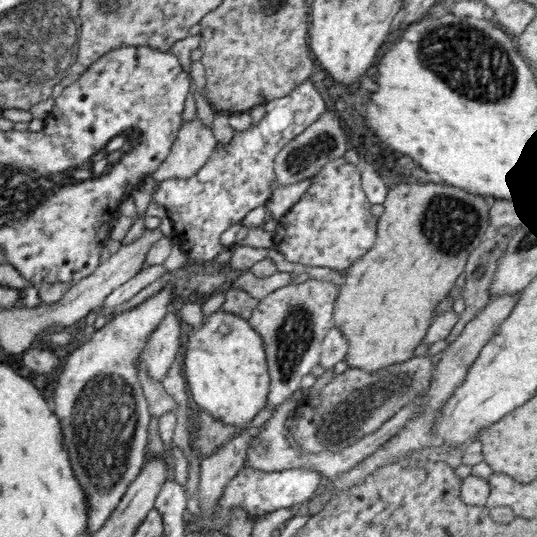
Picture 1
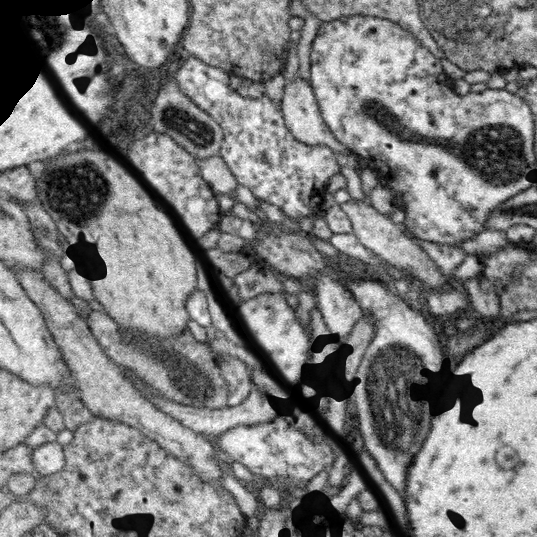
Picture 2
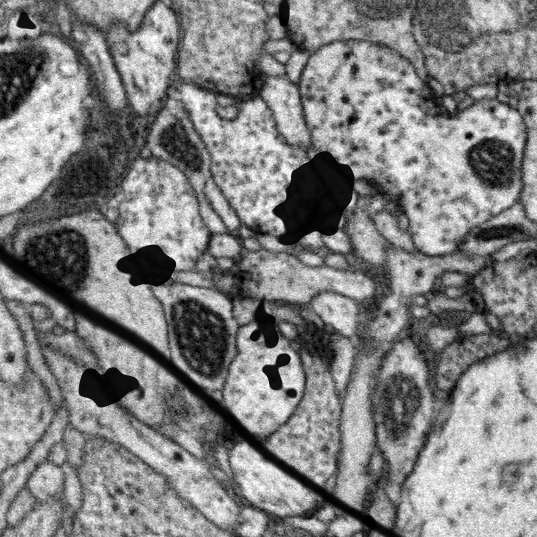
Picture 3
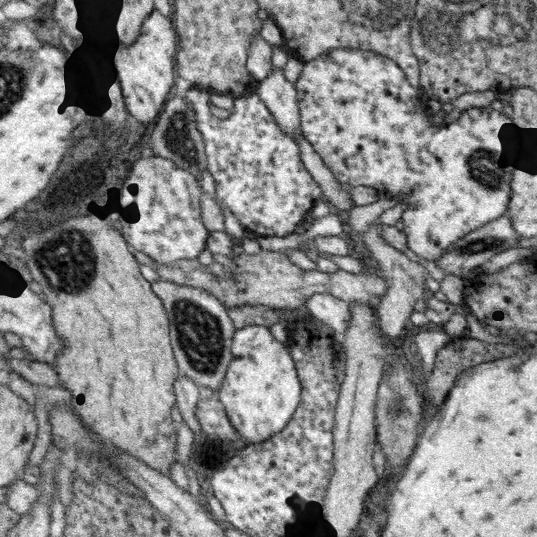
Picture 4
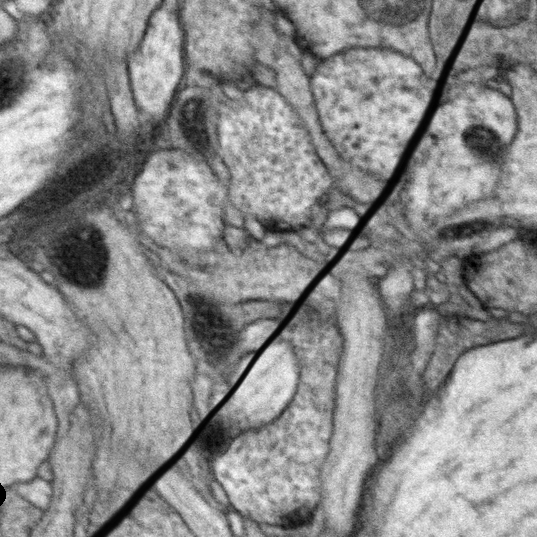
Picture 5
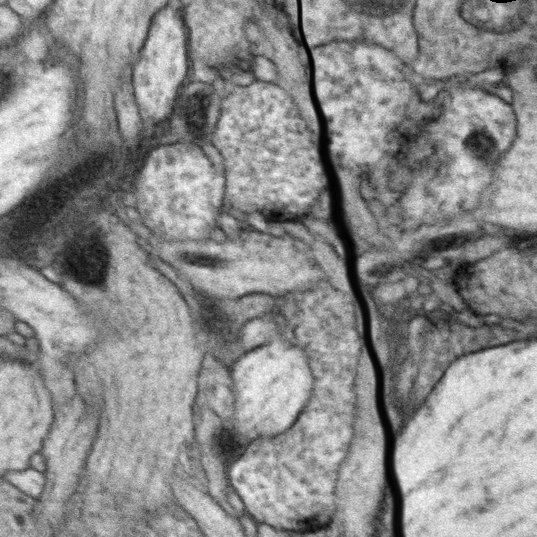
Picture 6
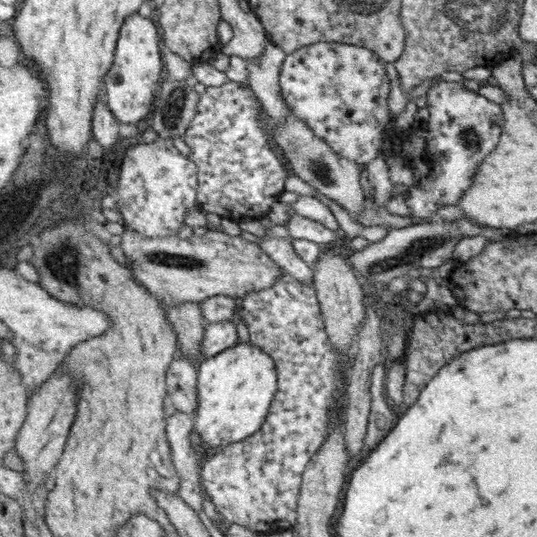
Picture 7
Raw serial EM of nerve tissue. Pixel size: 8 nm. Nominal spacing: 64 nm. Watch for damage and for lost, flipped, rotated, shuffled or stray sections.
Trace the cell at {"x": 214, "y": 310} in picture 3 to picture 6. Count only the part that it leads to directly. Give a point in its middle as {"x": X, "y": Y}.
{"x": 220, "y": 321}

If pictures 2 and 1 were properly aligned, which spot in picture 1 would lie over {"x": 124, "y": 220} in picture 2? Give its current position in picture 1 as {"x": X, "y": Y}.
{"x": 401, "y": 261}

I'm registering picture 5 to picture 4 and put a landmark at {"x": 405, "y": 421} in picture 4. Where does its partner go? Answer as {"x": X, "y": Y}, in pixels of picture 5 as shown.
{"x": 407, "y": 402}

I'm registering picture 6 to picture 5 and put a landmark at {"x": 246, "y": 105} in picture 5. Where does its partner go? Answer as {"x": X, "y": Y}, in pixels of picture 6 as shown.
{"x": 246, "y": 99}

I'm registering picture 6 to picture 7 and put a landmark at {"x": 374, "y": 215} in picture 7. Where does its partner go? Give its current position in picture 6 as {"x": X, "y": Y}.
{"x": 374, "y": 218}

